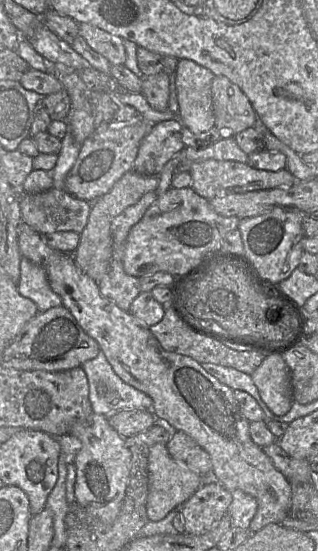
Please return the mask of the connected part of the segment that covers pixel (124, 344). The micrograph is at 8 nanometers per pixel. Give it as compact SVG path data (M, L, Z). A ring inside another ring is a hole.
M23 221L19 225L18 244L24 258L46 270L51 289L60 296L62 305L71 312L82 329L98 343L100 351L105 354L114 372L125 383L151 397L153 400L151 411L157 420L165 420L177 431L184 432L208 453L212 477L224 488L240 489L256 499L257 512L248 528L251 534L268 524L280 524L290 509L291 484L275 468L262 448L251 439L250 422L242 414L234 397L234 390L206 372L202 365L191 357L165 351L148 326L101 295L98 283L79 269L72 254L62 253L49 247L41 234Z

